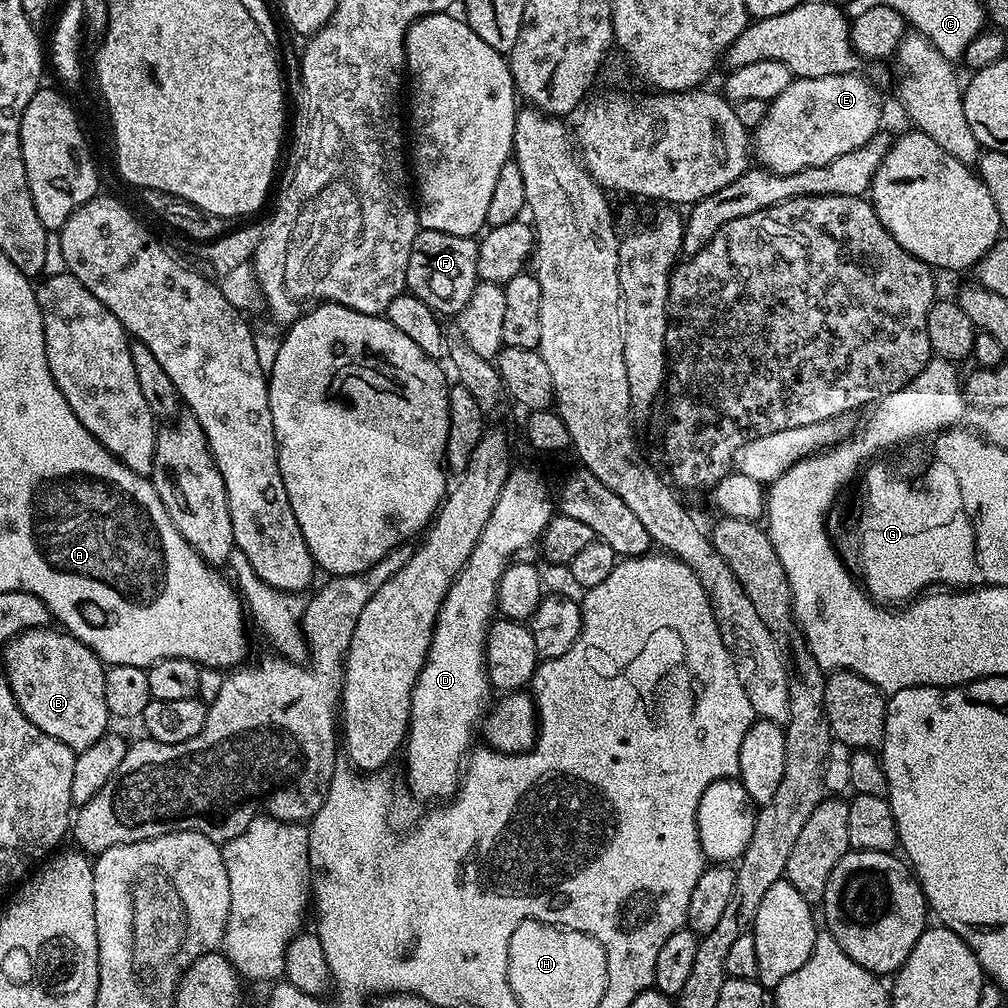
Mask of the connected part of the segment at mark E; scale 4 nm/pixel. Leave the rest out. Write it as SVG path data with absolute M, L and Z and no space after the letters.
M847 72L822 78L796 78L767 105L765 117L751 133L751 151L759 167L785 176L814 166L826 166L826 162L834 162L834 158L866 146L866 142L870 142L870 138L874 138L881 128L880 96L876 93L875 86L870 81L863 80L860 74Z

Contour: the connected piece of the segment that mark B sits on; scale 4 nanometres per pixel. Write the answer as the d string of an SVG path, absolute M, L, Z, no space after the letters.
M52 626L31 628L25 632L19 632L16 637L3 645L4 668L3 675L8 677L8 685L14 694L14 702L50 738L58 738L66 746L70 746L73 752L79 754L94 746L98 738L109 731L110 713L106 706L106 682L104 674L105 665L95 656L81 640L75 640L73 636L65 634Z

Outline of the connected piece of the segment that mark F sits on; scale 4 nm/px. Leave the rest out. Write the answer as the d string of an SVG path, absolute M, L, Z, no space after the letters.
M421 230L416 233L410 262L406 266L406 288L441 317L455 317L464 310L478 283L479 243L470 236L442 234L438 230Z

